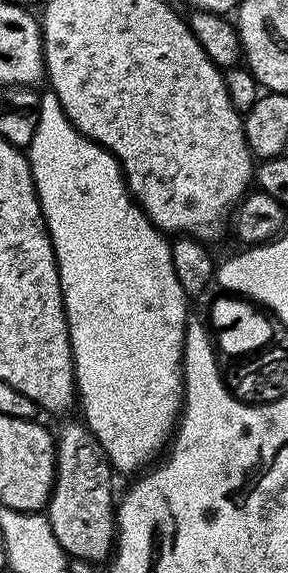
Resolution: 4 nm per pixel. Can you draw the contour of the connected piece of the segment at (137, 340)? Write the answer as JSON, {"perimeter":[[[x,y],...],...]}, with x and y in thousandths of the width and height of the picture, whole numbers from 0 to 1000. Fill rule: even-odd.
{"perimeter":[[[153,161],[135,171],[128,229],[115,229],[115,243],[90,262],[90,271],[94,279],[108,283],[115,319],[135,342],[135,360],[149,370],[149,380],[163,386],[163,407],[184,424],[191,454],[205,459],[205,492],[212,494],[219,534],[240,571],[247,618],[260,635],[267,700],[278,709],[288,705],[285,733],[313,756],[337,766],[337,773],[351,773],[375,805],[385,806],[389,820],[413,824],[417,818],[427,825],[472,824],[469,827],[479,827],[500,815],[521,813],[583,782],[635,712],[635,593],[649,583],[656,558],[656,531],[649,532],[656,513],[628,501],[628,494],[615,487],[615,473],[601,473],[594,421],[583,419],[563,400],[549,400],[514,382],[510,373],[486,365],[483,356],[455,342],[455,335],[441,332],[441,314],[427,309],[427,293],[417,291],[413,279],[375,260],[354,260],[337,248],[313,246],[295,236],[281,236],[281,229],[267,229],[267,222],[253,222],[253,215],[226,201],[198,166],[184,161]]]}

